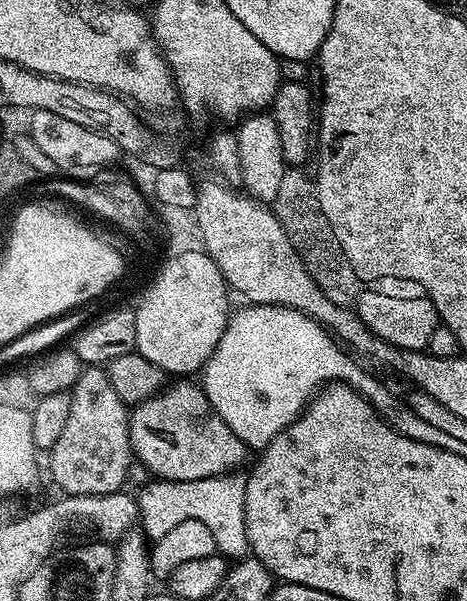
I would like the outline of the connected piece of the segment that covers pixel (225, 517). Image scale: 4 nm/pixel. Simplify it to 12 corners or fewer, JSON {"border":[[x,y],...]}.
{"border":[[246,477],[151,480],[137,493],[156,542],[201,520],[222,557],[249,554]]}

